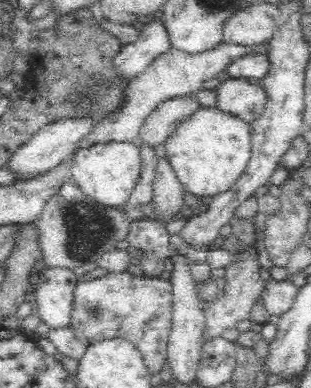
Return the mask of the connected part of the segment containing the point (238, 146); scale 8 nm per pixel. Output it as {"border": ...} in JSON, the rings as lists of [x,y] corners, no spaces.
{"border":[[[199,106],[175,128],[163,148],[184,193],[207,202],[230,190],[246,168],[251,155],[249,126],[215,107]]]}

